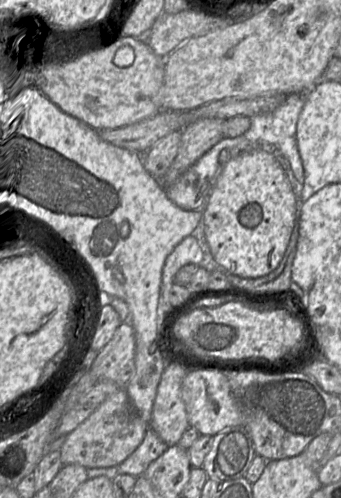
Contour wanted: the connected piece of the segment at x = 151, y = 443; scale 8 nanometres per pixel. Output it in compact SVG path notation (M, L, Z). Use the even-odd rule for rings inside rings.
M148 426L142 442L120 465L87 468L87 476L88 478L106 476L111 480L118 474L130 474L138 477L143 475L149 464L159 457L167 447L168 445Z

